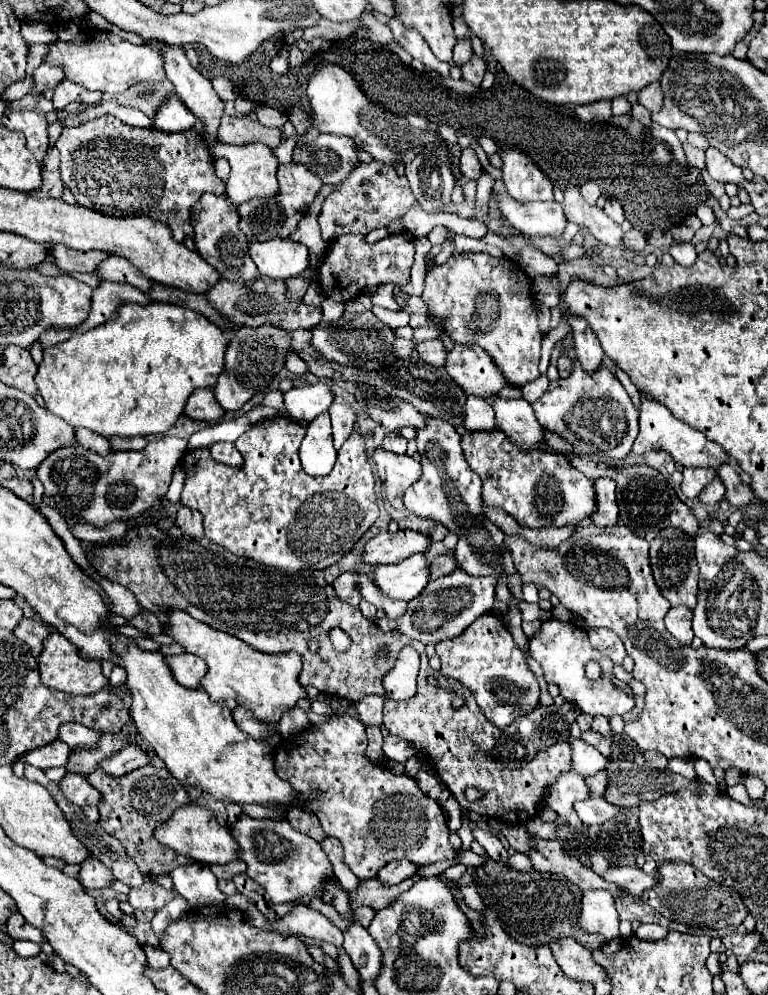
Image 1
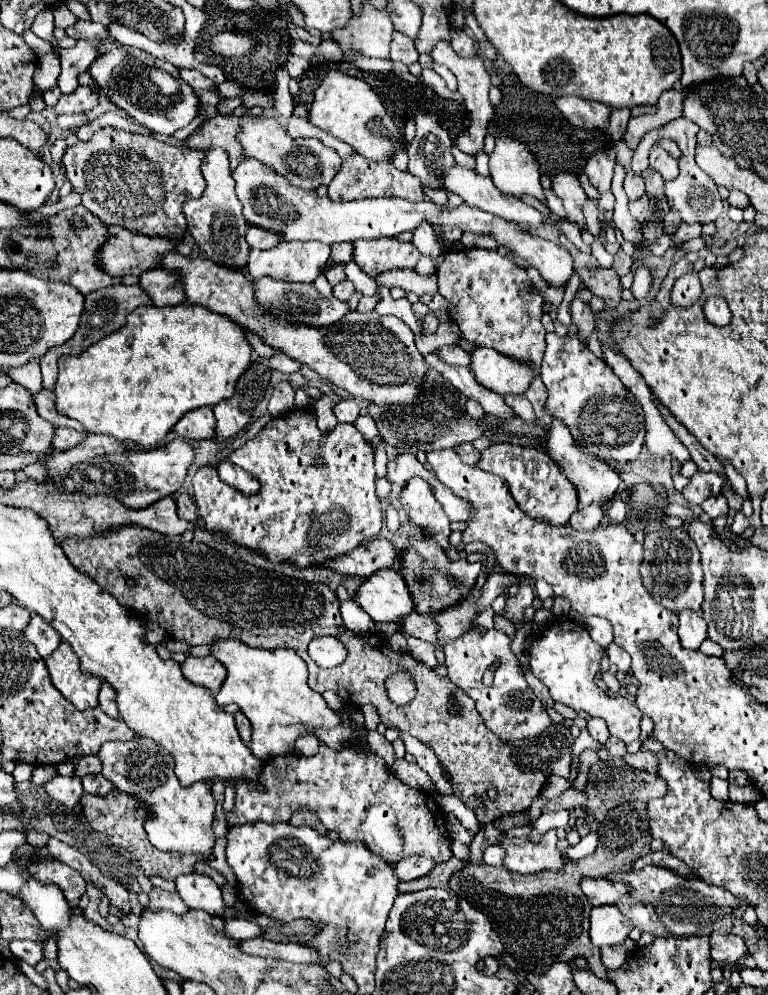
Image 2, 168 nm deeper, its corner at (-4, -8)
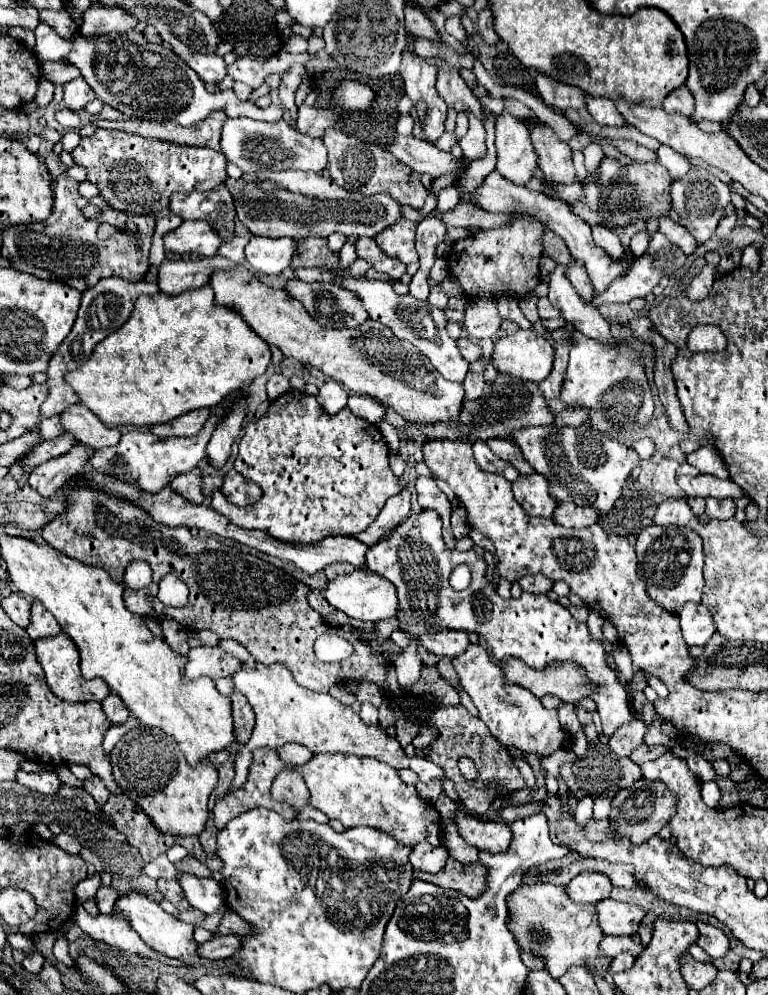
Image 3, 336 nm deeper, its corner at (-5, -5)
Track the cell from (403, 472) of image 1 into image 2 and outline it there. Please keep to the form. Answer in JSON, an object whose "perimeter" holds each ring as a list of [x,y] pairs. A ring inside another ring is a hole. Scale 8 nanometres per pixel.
{"perimeter":[[[411,478],[401,490],[401,502],[405,506],[411,524],[431,534],[431,538],[443,548],[449,548],[449,518],[441,504],[435,500],[431,486],[423,478]]]}

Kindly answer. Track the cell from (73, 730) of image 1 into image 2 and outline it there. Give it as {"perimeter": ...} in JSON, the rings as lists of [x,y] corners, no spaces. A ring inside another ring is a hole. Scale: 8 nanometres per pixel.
{"perimeter":[[[135,736],[127,742],[107,742],[97,752],[103,764],[103,776],[107,776],[115,788],[121,792],[133,792],[145,804],[149,804],[149,818],[145,824],[145,832],[149,834],[149,842],[163,850],[175,854],[201,854],[207,860],[213,854],[215,834],[213,834],[213,812],[215,800],[211,796],[211,788],[207,784],[193,784],[191,788],[183,788],[173,772],[173,760],[169,752],[163,752],[159,744],[153,740]]]}

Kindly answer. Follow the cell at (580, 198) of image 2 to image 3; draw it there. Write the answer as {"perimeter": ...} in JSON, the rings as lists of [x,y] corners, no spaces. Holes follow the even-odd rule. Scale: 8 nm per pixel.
{"perimeter":[[[536,125],[530,131],[530,139],[538,157],[538,167],[544,171],[548,181],[558,185],[570,185],[576,181],[572,149],[562,139],[558,139],[550,125]]]}

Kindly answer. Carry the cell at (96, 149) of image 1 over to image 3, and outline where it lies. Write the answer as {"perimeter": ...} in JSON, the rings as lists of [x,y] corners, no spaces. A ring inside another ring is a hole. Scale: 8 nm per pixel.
{"perimeter":[[[96,129],[94,135],[82,137],[72,151],[74,163],[88,169],[88,181],[100,187],[108,205],[124,213],[154,213],[168,211],[170,195],[190,191],[210,191],[228,179],[226,157],[208,147],[188,147],[168,141],[154,141],[140,135]]]}

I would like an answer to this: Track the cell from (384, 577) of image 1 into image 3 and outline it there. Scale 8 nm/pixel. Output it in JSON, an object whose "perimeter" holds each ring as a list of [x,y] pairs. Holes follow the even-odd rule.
{"perimeter":[[[356,569],[350,575],[336,575],[332,581],[328,581],[322,595],[330,603],[330,607],[334,607],[358,621],[374,623],[380,619],[396,617],[396,609],[398,609],[398,597],[396,597],[392,585],[388,585],[388,581],[382,581],[382,577],[370,575],[368,571],[362,571],[362,569]]]}

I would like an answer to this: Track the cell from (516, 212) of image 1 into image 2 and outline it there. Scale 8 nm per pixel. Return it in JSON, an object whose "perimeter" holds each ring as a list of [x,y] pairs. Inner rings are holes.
{"perimeter":[[[453,166],[451,170],[445,170],[445,182],[443,182],[445,190],[447,192],[457,192],[463,200],[467,200],[471,206],[477,206],[477,208],[483,208],[485,212],[491,212],[495,216],[501,216],[505,220],[511,220],[511,222],[517,222],[517,224],[525,224],[525,226],[531,226],[531,228],[539,228],[545,224],[545,218],[539,210],[535,210],[533,206],[525,204],[521,198],[515,198],[515,196],[509,196],[509,194],[503,194],[491,178],[487,176],[481,176],[477,174],[475,170],[467,170],[467,168],[461,168],[461,166]]]}

